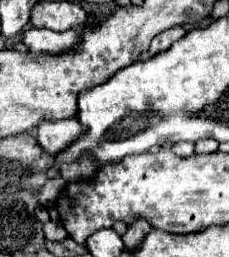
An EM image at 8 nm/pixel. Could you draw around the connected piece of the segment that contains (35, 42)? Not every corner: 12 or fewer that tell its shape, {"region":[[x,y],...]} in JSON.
{"region":[[31,27],[21,41],[35,53],[63,53],[81,29],[57,33]]}

